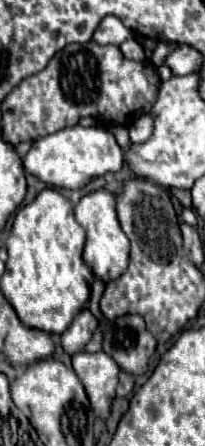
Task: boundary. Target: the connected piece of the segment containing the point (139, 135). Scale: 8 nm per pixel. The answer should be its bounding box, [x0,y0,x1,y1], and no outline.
[131,116,153,142]

